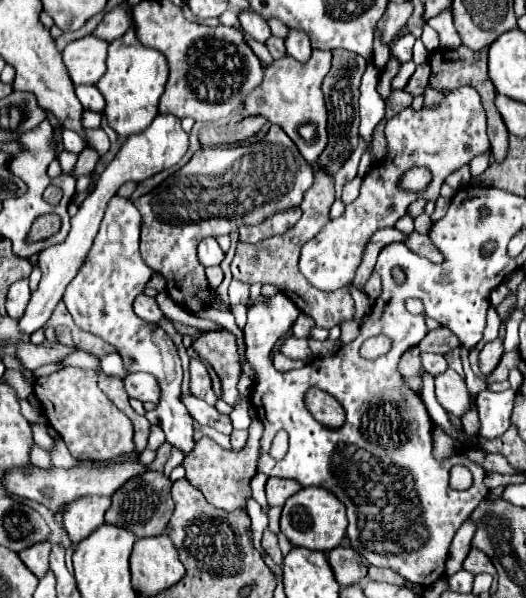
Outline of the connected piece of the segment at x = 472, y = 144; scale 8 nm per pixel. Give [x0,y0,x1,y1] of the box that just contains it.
[300,87,490,291]

